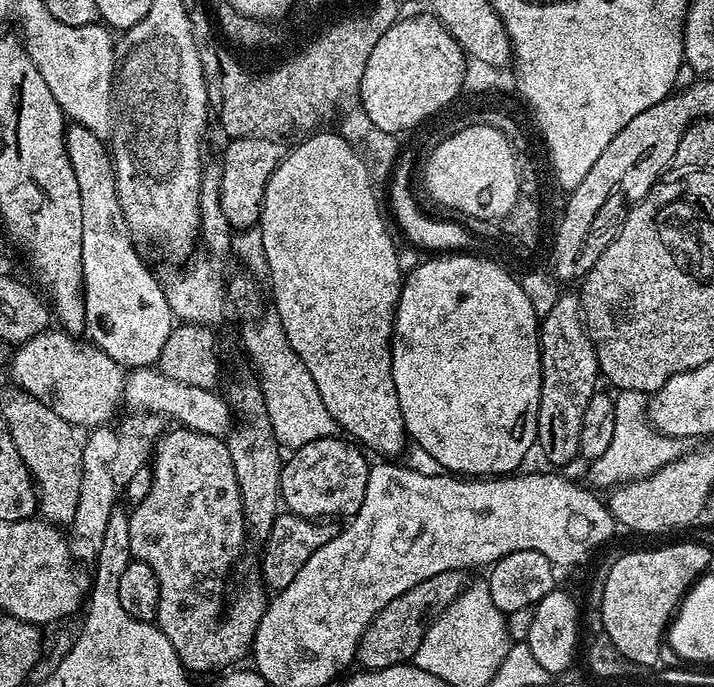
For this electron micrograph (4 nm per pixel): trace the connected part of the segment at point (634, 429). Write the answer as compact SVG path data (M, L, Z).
M619 391L614 398L614 433L609 449L601 458L589 463L590 480L595 489L610 490L619 484L640 480L656 473L662 466L677 460L684 453L681 437L662 435L652 427L647 419L649 401L647 395L640 391Z

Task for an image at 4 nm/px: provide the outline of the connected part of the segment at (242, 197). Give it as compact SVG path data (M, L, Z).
M261 136L238 138L225 143L220 170L220 201L222 214L226 214L233 229L243 230L259 225L268 179L286 155L286 148L280 144L283 143L279 139L267 140Z

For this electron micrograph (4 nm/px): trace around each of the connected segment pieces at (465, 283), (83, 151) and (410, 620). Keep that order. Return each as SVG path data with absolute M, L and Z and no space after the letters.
M440 254L435 258L425 259L418 266L418 270L407 273L400 290L400 300L396 304L396 322L392 333L392 377L394 378L394 390L398 394L398 406L402 410L404 419L404 431L408 433L411 443L430 454L432 458L441 463L444 470L452 474L459 474L464 478L501 478L515 473L516 468L528 456L528 451L533 451L536 444L536 427L538 426L538 402L540 401L540 387L542 386L542 374L540 373L540 320L535 314L534 307L530 306L530 301L526 298L526 293L522 290L519 279L512 277L500 264L495 264L492 260L483 260L480 256L468 256L472 254Z
M73 122L64 129L64 141L70 166L74 166L74 178L78 178L78 194L82 194L82 278L87 339L110 354L125 370L153 367L174 327L164 284L156 281L155 274L144 265L136 249L137 241L122 214L109 145L94 130Z
M451 568L442 574L434 574L434 578L418 582L406 594L394 598L390 606L386 606L366 626L360 644L356 647L355 663L361 669L389 668L395 664L407 664L415 661L418 646L422 646L422 638L429 624L437 620L454 601L460 597L466 587L465 573Z

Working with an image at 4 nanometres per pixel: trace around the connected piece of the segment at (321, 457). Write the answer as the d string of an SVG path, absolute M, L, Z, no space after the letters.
M336 434L318 438L317 441L295 449L290 455L292 457L283 461L280 470L280 499L287 511L310 521L315 521L316 516L355 516L362 506L362 498L366 498L370 460L363 456L365 453L355 443L339 438Z

